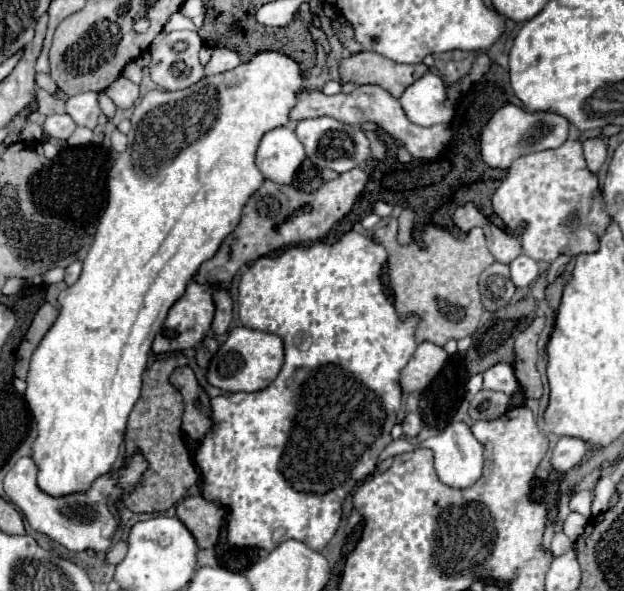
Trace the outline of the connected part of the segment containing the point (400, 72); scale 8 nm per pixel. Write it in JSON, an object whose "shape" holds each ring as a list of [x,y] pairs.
{"shape":[[[361,52],[339,64],[341,82],[377,84],[399,98],[413,80],[419,80],[429,68],[425,64],[397,64],[375,52]]]}

